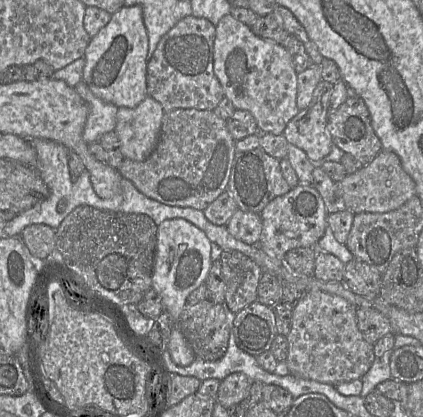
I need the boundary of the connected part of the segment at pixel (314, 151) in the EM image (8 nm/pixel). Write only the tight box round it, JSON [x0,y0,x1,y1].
[283,80,333,165]

